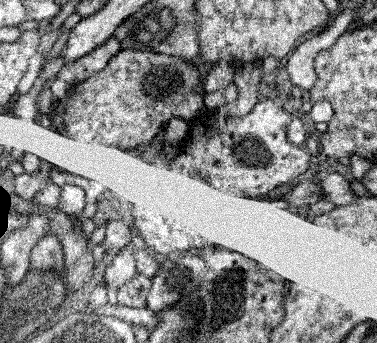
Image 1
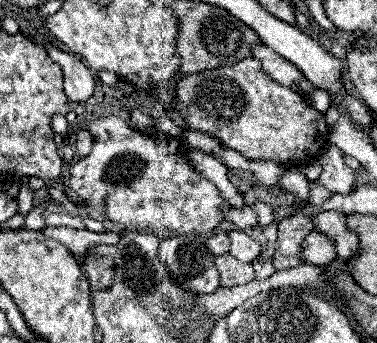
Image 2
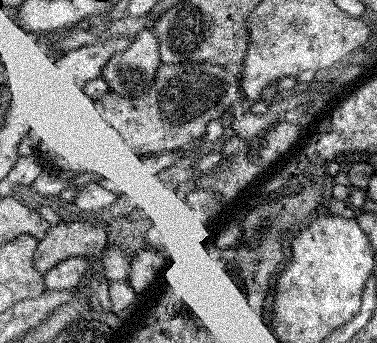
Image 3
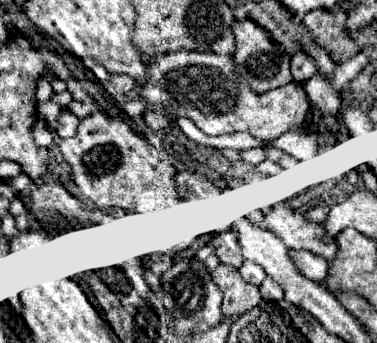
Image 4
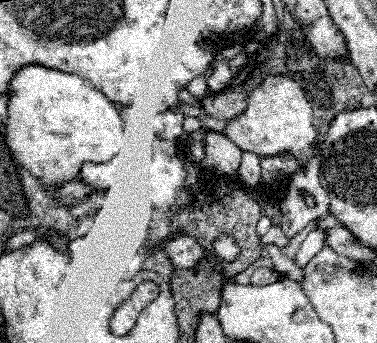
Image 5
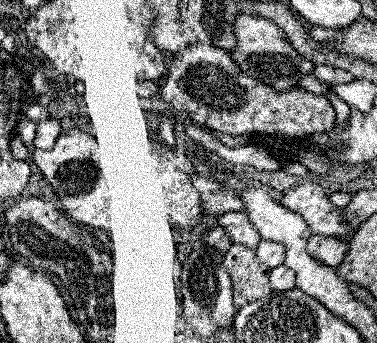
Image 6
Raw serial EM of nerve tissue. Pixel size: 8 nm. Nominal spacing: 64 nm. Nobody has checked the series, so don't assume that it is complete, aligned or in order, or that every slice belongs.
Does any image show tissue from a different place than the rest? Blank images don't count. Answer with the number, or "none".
5

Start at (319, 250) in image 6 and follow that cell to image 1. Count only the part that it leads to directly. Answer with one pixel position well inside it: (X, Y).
(48, 253)

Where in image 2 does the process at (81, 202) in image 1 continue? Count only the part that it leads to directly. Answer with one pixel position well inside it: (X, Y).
(292, 182)

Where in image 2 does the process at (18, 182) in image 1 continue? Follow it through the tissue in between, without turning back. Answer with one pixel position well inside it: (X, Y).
(336, 178)

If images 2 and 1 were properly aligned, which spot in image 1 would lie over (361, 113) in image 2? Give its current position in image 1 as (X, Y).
(19, 101)

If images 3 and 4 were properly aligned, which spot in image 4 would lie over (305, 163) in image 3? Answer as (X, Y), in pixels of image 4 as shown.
(62, 176)

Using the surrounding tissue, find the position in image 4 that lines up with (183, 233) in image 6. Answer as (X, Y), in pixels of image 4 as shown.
(165, 254)

